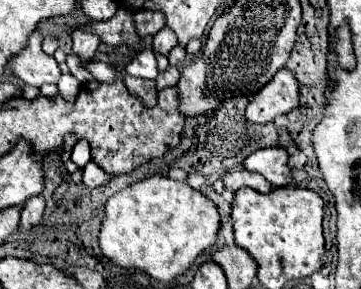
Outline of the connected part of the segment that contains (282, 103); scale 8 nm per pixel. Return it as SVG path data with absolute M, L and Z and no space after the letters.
M279 69L275 77L255 93L245 109L245 117L251 123L269 123L277 115L285 115L299 105L297 79L291 71Z

